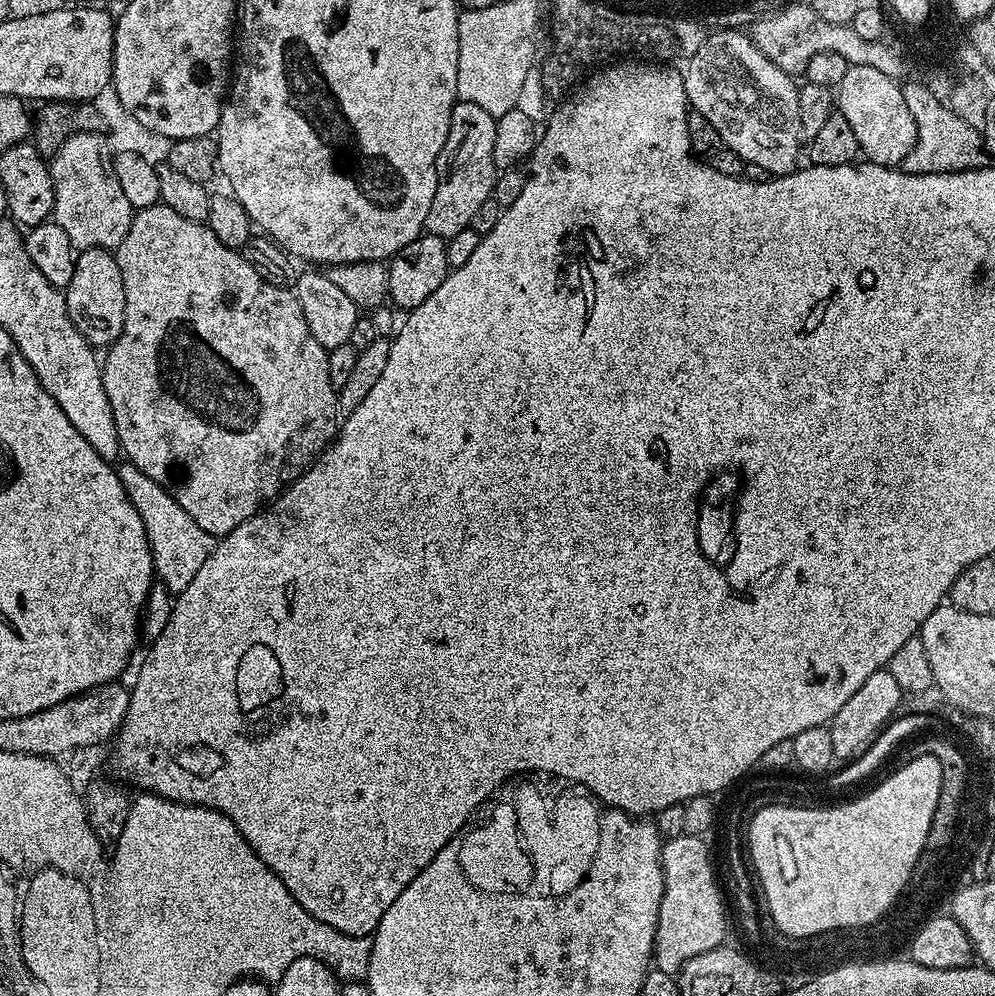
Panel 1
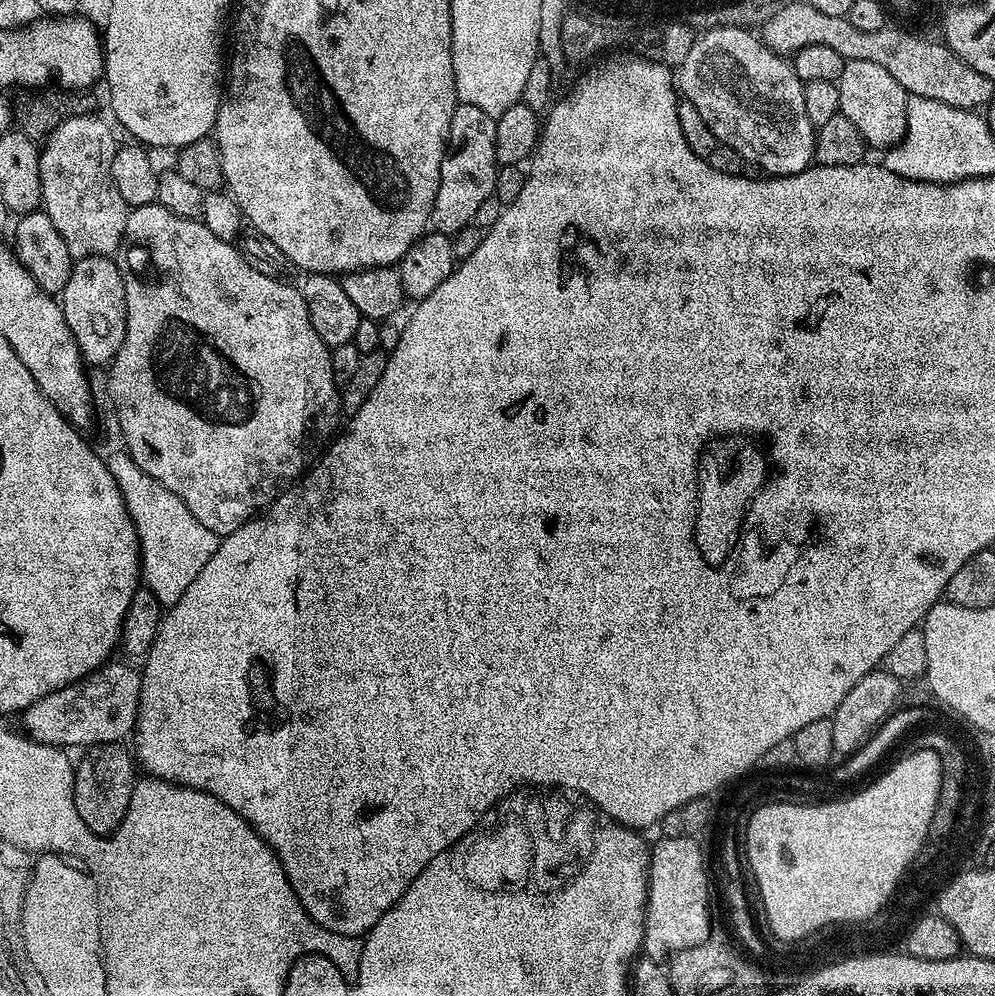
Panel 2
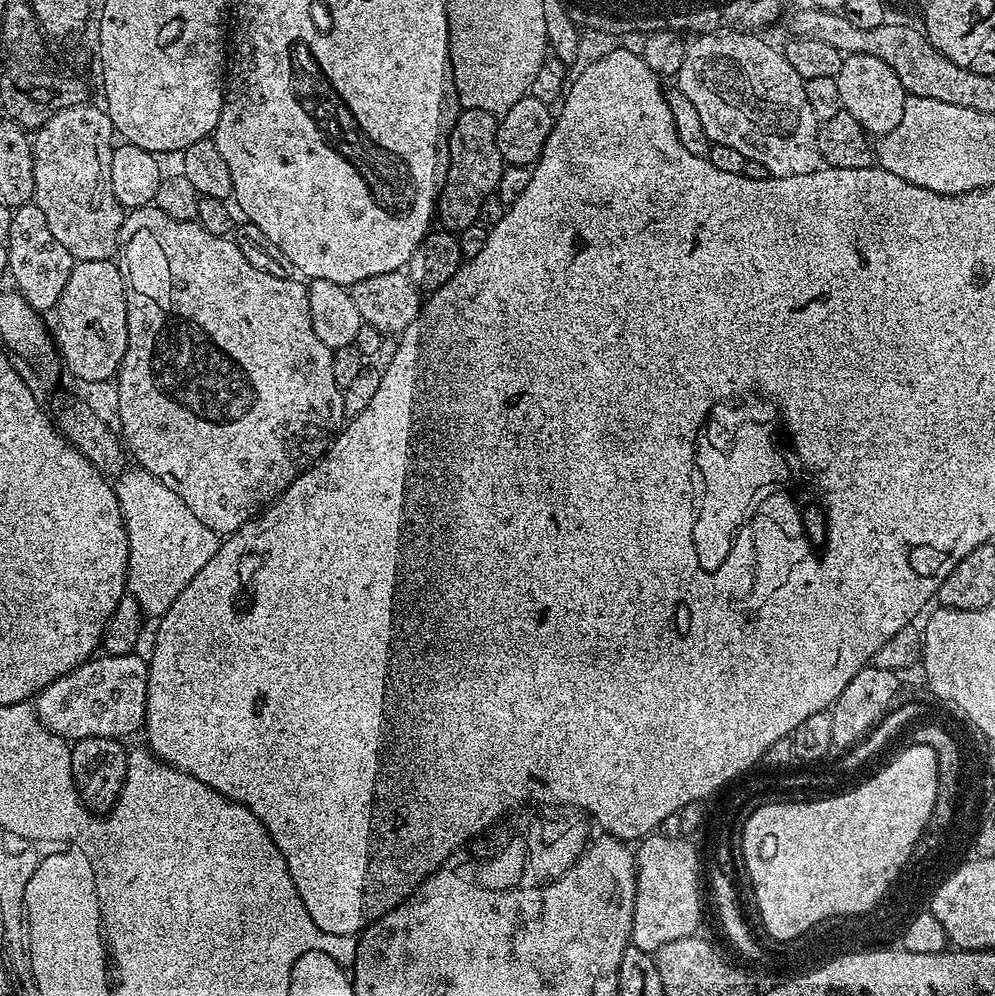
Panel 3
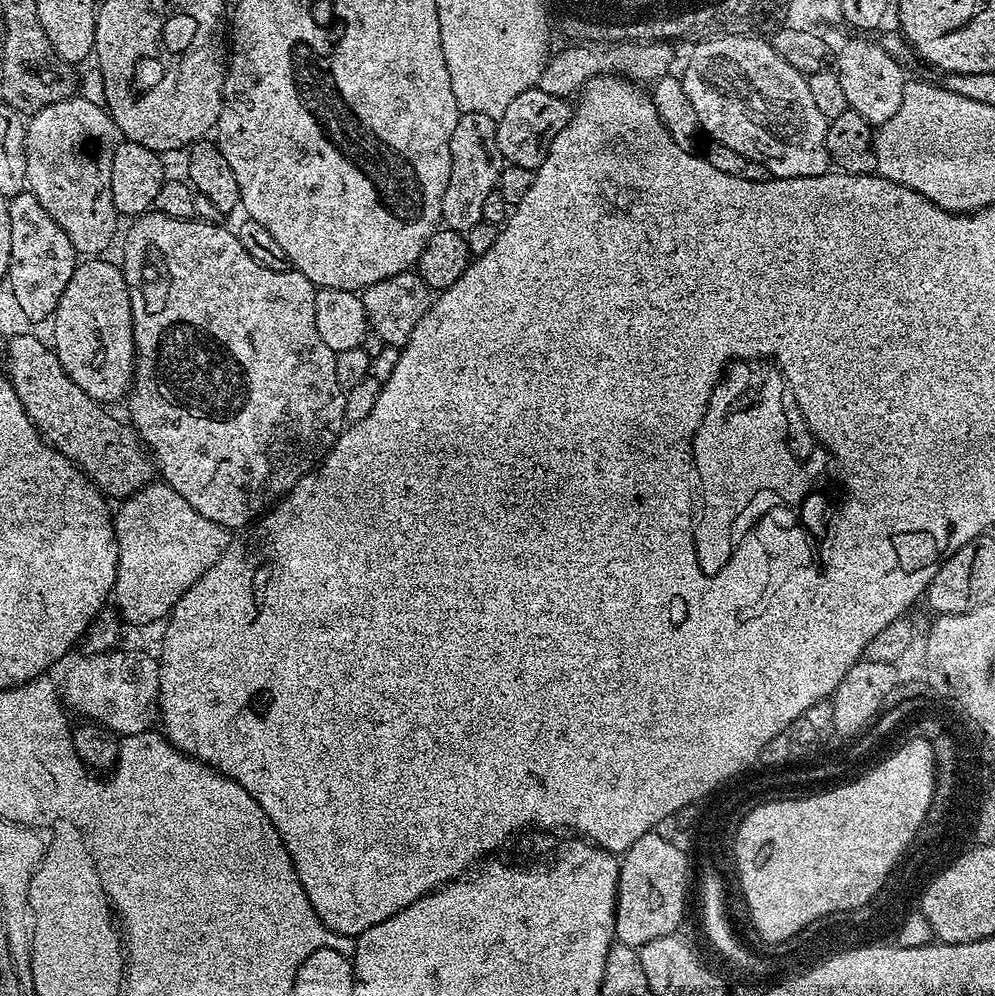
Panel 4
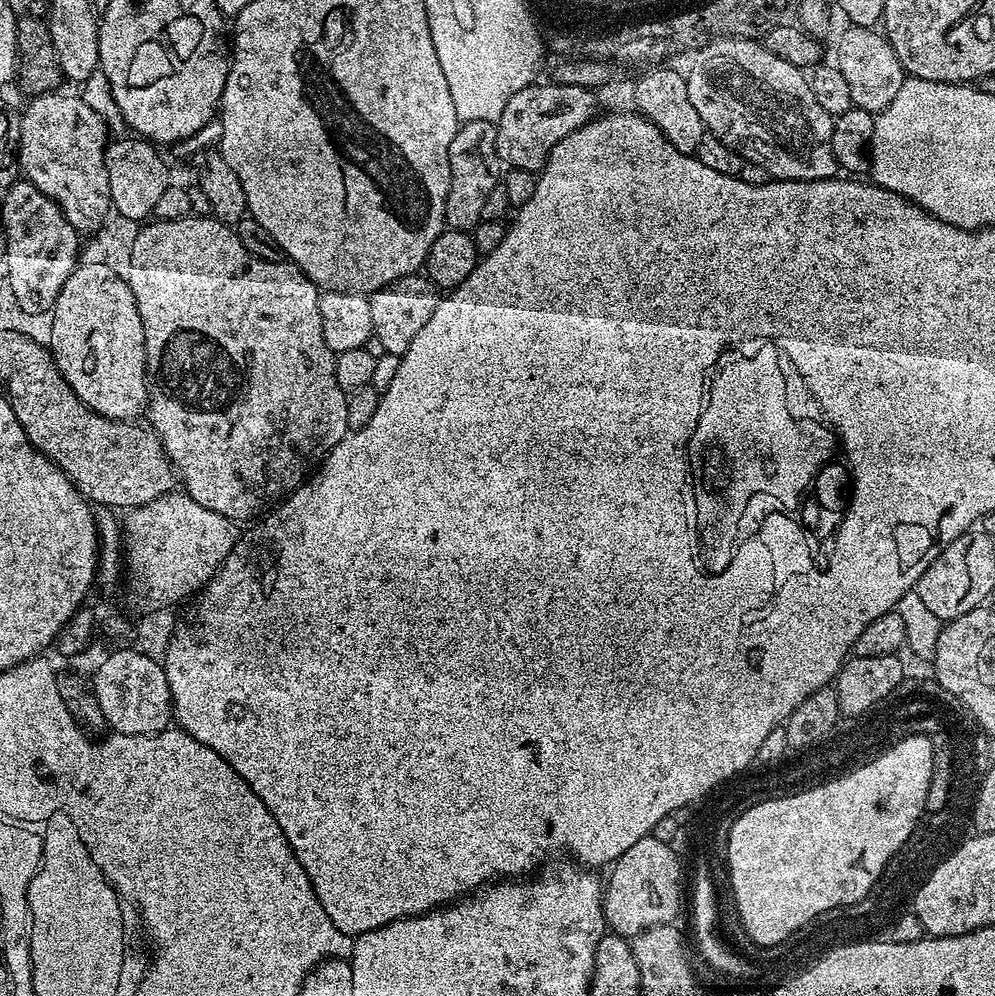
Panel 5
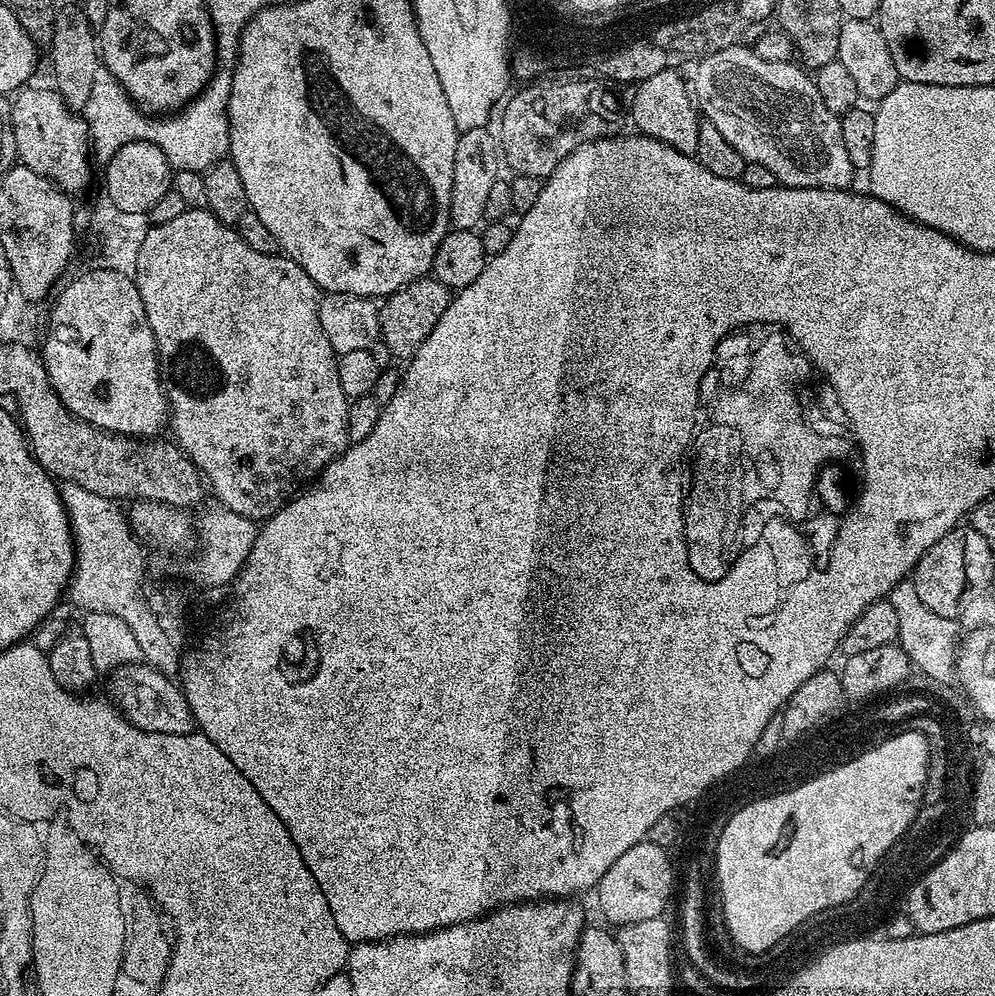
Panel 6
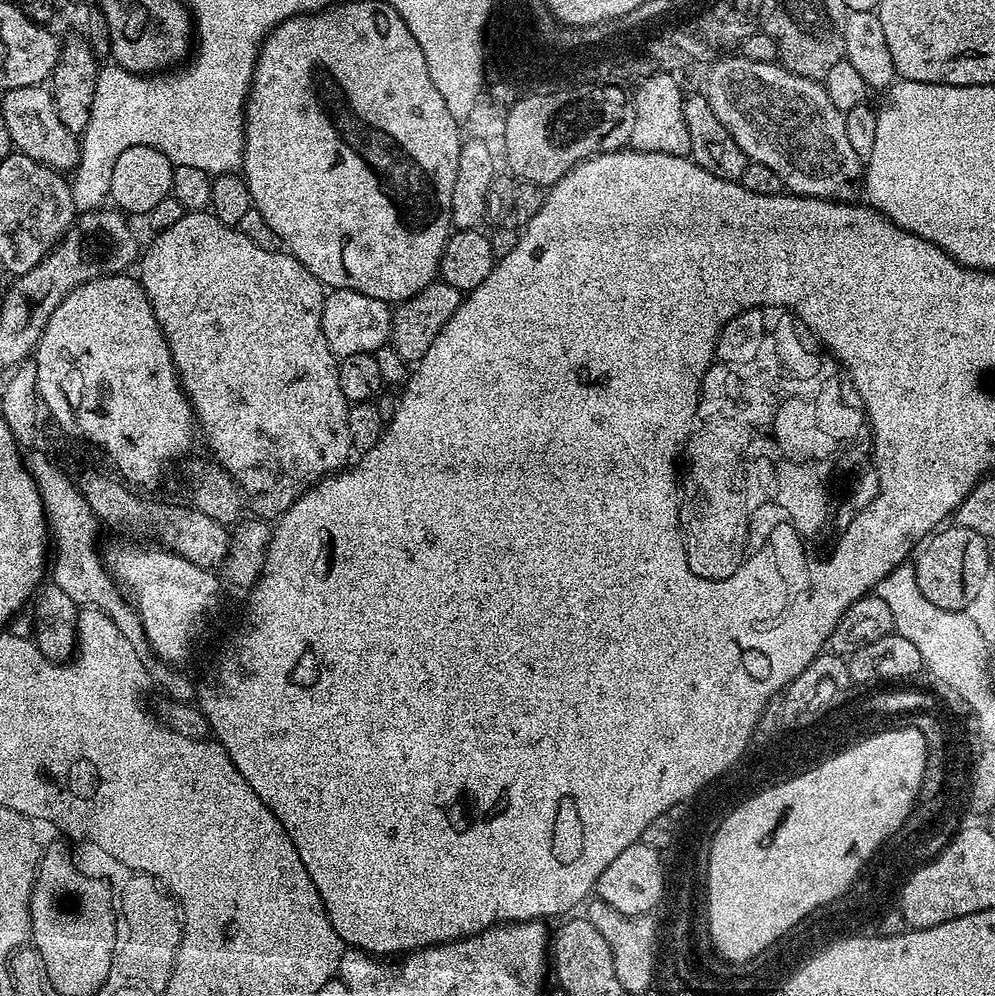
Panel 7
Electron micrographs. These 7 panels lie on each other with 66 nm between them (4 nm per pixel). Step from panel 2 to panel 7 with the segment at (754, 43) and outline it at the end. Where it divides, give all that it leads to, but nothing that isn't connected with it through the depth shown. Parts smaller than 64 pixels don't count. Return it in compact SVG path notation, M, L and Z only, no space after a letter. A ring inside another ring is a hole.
M725 54L721 56L719 60L715 61L707 69L707 72L708 77L704 80L702 95L710 102L710 108L714 110L714 114L718 114L718 122L722 122L722 126L726 126L726 130L730 130L730 138L734 138L734 142L738 142L742 154L746 154L751 163L770 166L770 170L774 170L774 174L778 174L781 185L789 193L797 196L813 196L814 198L822 198L823 200L843 200L845 202L852 202L857 199L858 193L862 188L862 161L854 154L849 140L846 139L844 113L836 109L834 102L830 102L823 83L811 80L810 78L802 78L798 74L786 70L784 65L779 62L774 64L750 62L750 58L739 54Z

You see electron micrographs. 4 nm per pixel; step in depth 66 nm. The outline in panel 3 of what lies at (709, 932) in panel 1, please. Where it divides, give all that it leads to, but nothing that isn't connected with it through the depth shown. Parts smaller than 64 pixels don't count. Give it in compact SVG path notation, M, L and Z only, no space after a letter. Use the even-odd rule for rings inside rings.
M665 834L662 836L646 836L639 841L638 847L635 849L636 857L636 897L634 898L634 918L632 919L632 938L631 947L642 950L643 952L651 952L653 954L659 952L662 946L666 946L666 942L674 942L678 938L686 938L693 935L697 931L696 928L700 924L700 888L702 892L702 881L699 878L699 868L696 866L697 859L693 855L694 848L689 847L686 841L682 840L679 835Z

